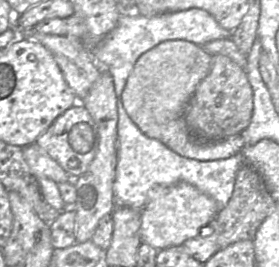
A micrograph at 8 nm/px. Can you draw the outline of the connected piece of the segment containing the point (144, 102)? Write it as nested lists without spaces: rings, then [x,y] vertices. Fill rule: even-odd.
[[[185,40],[164,41],[142,54],[134,65],[122,93],[123,106],[135,125],[149,138],[163,143],[175,153],[199,161],[227,159],[242,152],[242,134],[214,141],[195,139],[185,122],[187,105],[198,85],[211,70],[213,56]]]

